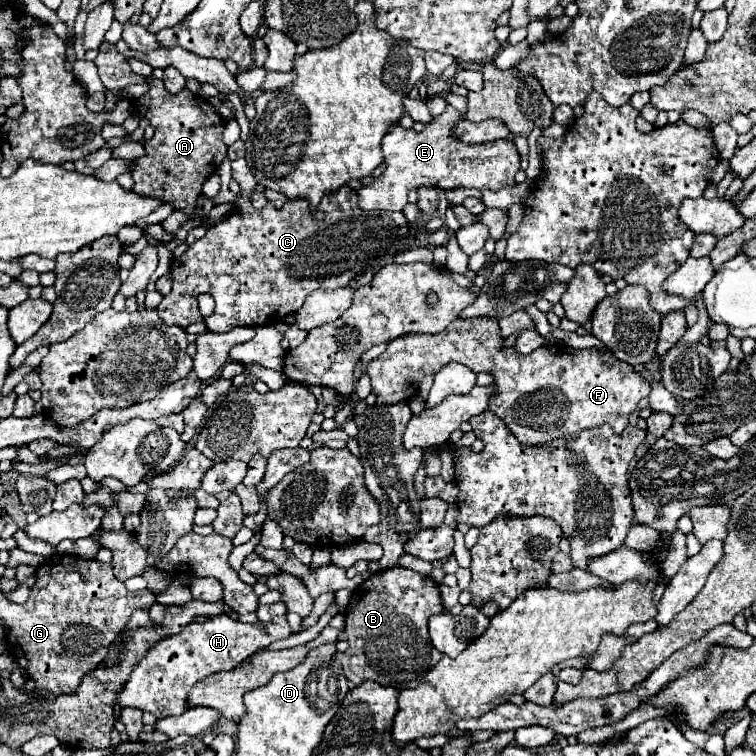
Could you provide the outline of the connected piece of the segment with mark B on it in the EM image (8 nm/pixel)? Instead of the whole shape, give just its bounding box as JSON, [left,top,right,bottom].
[334,566,444,690]

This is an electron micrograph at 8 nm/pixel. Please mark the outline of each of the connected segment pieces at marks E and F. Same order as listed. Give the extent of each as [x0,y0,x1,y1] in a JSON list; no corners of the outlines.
[[358,106,520,210],[370,318,650,446]]

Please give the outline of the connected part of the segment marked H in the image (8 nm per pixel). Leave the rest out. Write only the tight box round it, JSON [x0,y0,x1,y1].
[118,614,292,718]

